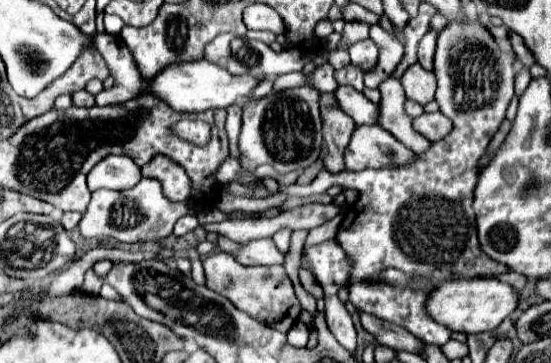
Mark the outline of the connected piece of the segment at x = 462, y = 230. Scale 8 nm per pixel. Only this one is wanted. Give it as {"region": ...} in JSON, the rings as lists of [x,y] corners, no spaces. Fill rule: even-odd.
{"region":[[[457,20],[457,22],[449,24],[449,26],[443,28],[443,30],[439,32],[439,36],[437,36],[435,64],[433,64],[433,72],[435,72],[435,78],[437,78],[437,94],[435,94],[435,100],[437,100],[437,104],[439,104],[439,110],[453,122],[451,132],[449,132],[443,140],[433,142],[433,144],[429,146],[427,152],[423,152],[423,154],[415,154],[415,158],[409,160],[405,166],[387,166],[387,168],[379,168],[379,170],[367,168],[367,170],[361,170],[361,172],[347,172],[347,170],[345,170],[345,172],[339,172],[339,174],[333,174],[333,172],[329,172],[329,170],[321,170],[321,172],[315,176],[315,180],[313,180],[311,184],[305,184],[305,186],[289,184],[289,186],[281,186],[281,188],[279,188],[279,190],[283,190],[283,192],[287,192],[287,196],[309,196],[309,194],[325,192],[325,190],[327,190],[329,186],[333,186],[333,184],[343,184],[343,186],[347,186],[347,188],[355,188],[355,190],[359,190],[357,204],[353,204],[353,206],[347,210],[347,214],[345,214],[345,218],[343,218],[343,226],[339,228],[339,234],[337,234],[339,244],[343,244],[343,250],[345,250],[345,252],[351,252],[351,260],[355,260],[355,282],[351,282],[351,288],[349,288],[349,302],[351,302],[353,306],[357,306],[361,312],[367,312],[367,314],[377,316],[379,320],[385,320],[385,322],[403,326],[405,330],[409,330],[413,336],[417,336],[419,340],[423,340],[423,342],[427,342],[427,344],[443,346],[443,344],[449,340],[449,334],[451,334],[449,328],[443,328],[441,324],[435,324],[435,322],[425,314],[425,300],[427,300],[427,296],[429,296],[431,290],[427,288],[427,292],[411,292],[409,288],[395,288],[395,286],[391,286],[391,284],[373,282],[371,276],[375,276],[375,274],[381,272],[383,268],[399,268],[399,270],[407,272],[407,274],[411,274],[411,276],[427,276],[427,280],[429,280],[429,278],[439,280],[439,276],[447,276],[447,272],[463,272],[463,276],[479,276],[479,272],[495,272],[495,274],[503,274],[503,272],[509,270],[507,264],[495,262],[495,260],[491,260],[489,256],[485,256],[485,254],[481,252],[479,242],[477,242],[477,236],[475,236],[475,224],[473,224],[475,220],[473,220],[473,208],[471,208],[471,204],[473,204],[473,188],[475,188],[475,184],[477,184],[477,174],[479,174],[479,172],[475,172],[475,160],[479,160],[479,156],[487,150],[489,140],[493,138],[493,134],[497,132],[499,124],[503,122],[505,112],[507,112],[507,106],[509,106],[509,102],[511,102],[511,98],[513,98],[513,94],[515,94],[515,92],[513,92],[513,78],[515,78],[513,62],[515,62],[515,60],[517,60],[515,52],[513,52],[513,50],[503,52],[503,50],[497,46],[493,34],[491,34],[481,22],[477,22],[477,20]]]}

